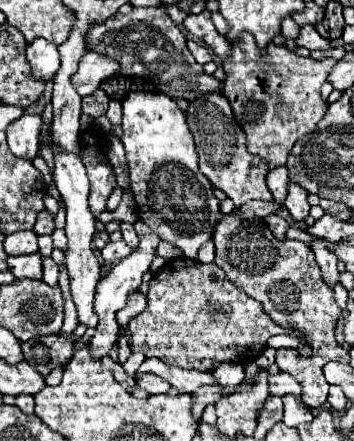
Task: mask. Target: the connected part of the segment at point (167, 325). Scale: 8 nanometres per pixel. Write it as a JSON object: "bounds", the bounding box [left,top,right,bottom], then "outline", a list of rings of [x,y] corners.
{"bounds":[126,258,304,370],"outline":[[[176,258],[162,266],[162,270],[150,280],[148,290],[148,306],[140,316],[130,320],[126,328],[130,338],[128,344],[132,352],[142,352],[146,358],[158,358],[168,366],[188,368],[188,370],[216,370],[222,360],[226,362],[244,362],[244,358],[254,358],[266,347],[266,340],[278,334],[288,334],[300,340],[304,335],[290,328],[276,326],[268,314],[262,310],[258,300],[246,296],[246,292],[238,290],[218,268],[216,264],[202,264],[190,258]]]}

